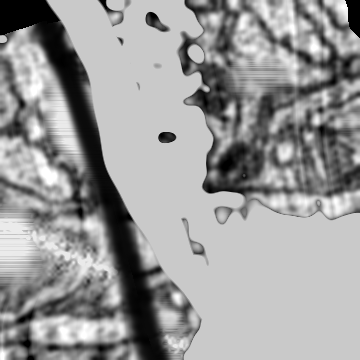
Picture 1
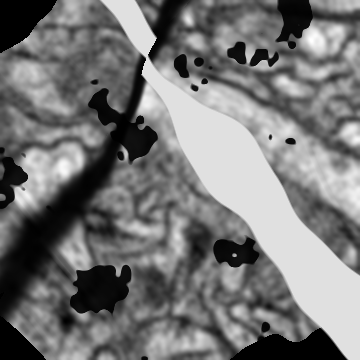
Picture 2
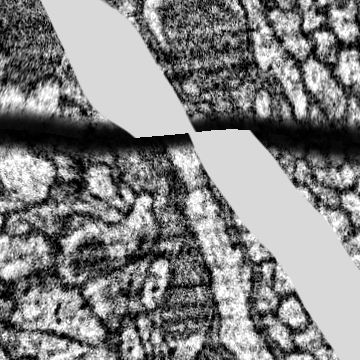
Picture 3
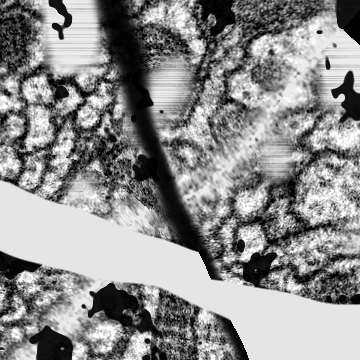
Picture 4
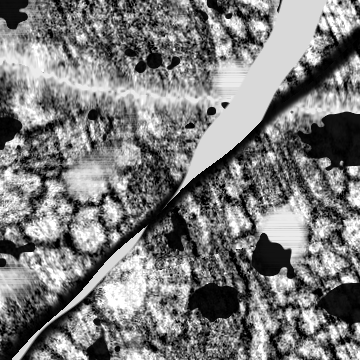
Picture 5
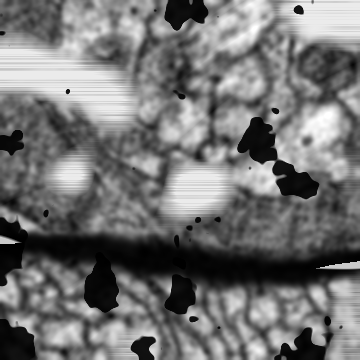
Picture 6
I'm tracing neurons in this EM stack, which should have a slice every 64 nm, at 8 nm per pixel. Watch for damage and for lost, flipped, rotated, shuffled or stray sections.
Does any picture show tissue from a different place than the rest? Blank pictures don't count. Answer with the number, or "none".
none

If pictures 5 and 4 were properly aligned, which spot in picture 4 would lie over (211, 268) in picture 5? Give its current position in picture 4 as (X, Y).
(176, 321)

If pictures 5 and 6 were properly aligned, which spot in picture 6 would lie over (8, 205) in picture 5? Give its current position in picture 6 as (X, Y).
(234, 45)

